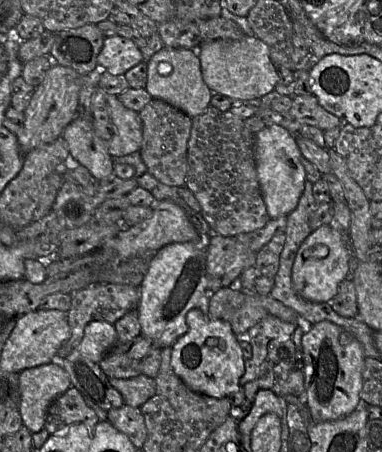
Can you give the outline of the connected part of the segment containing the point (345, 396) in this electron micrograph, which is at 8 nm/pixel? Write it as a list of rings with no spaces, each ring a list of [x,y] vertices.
[[[328,320],[315,323],[302,336],[304,405],[316,422],[334,421],[350,415],[361,402],[365,353],[348,331]]]

